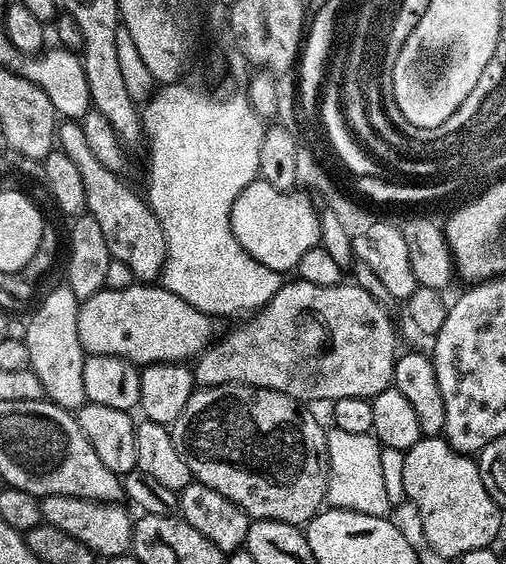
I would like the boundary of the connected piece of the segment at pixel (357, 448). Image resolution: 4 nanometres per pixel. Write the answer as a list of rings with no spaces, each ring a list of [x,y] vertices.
[[[334,429],[326,432],[327,437],[327,494],[326,502],[332,508],[343,513],[354,513],[356,515],[373,515],[383,517],[392,510],[393,504],[386,496],[385,483],[388,476],[383,474],[383,455],[381,444],[374,434],[357,435],[336,431]]]

